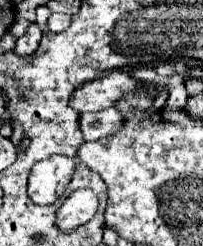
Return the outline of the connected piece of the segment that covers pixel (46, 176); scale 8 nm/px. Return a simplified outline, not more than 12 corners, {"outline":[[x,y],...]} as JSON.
{"outline":[[76,159],[36,163],[28,197],[52,205],[70,182]]}

